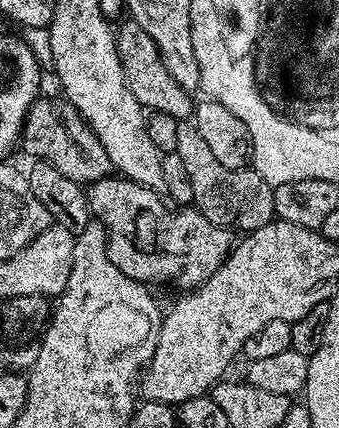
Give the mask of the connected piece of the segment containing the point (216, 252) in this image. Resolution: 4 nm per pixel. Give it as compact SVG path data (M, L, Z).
M123 177L100 179L97 183L87 184L86 190L88 210L95 222L104 226L110 261L114 261L114 265L118 265L126 277L139 279L145 285L173 283L176 287L184 287L180 289L195 289L224 264L234 246L234 235L229 228L214 225L214 221L206 221L206 217L202 217L195 206L184 205L177 209L169 205L159 190L143 187Z

